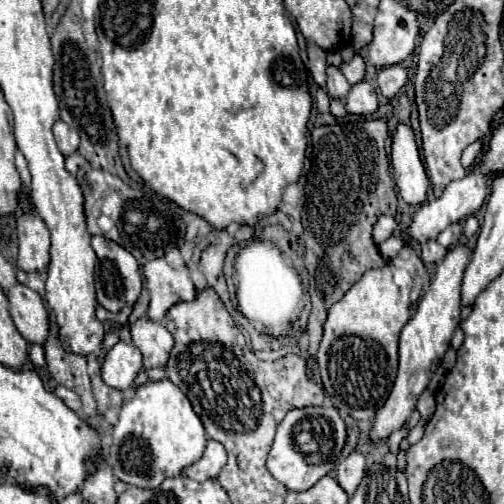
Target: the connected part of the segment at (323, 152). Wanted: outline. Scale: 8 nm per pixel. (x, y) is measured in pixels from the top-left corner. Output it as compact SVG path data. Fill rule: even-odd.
M355 116L355 132L343 132L339 122L317 126L311 132L311 168L303 208L305 268L309 272L309 296L313 304L307 324L311 360L315 360L319 348L329 306L339 302L365 270L385 264L371 236L377 218L381 214L395 216L397 210L397 196L391 196L389 160L383 146L385 138L387 124L383 120L367 120L361 116Z

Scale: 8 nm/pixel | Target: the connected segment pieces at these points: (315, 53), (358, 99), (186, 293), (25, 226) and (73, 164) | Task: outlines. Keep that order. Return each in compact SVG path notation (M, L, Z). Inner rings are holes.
M307 42L307 54L309 54L309 70L311 70L313 80L315 80L319 86L325 86L325 68L327 68L325 50L319 48L319 46L315 46L315 44L309 44L309 42Z
M361 80L357 82L351 92L347 94L347 112L349 114L373 114L379 106L377 92L371 82Z
M155 258L143 264L143 278L149 290L149 318L161 322L167 308L175 300L191 300L195 296L195 284L187 268L171 268L165 258Z
M23 214L17 220L19 256L17 268L23 272L47 272L49 266L49 230L39 214Z
M73 152L73 154L69 154L69 156L65 158L65 168L67 168L71 174L77 174L77 170L79 170L81 164L85 164L85 158L83 158L79 152Z

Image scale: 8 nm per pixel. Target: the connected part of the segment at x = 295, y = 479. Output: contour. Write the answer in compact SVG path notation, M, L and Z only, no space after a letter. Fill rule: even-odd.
M333 406L293 408L277 426L273 446L267 458L267 470L287 490L309 490L317 480L321 480L335 468L335 462L341 460L345 436L345 424Z

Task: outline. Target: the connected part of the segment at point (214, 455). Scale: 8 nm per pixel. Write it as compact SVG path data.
M209 440L205 454L195 464L187 466L183 470L183 474L197 482L203 482L207 478L217 478L217 474L225 462L227 462L227 452L225 452L223 444L219 444L217 440Z

